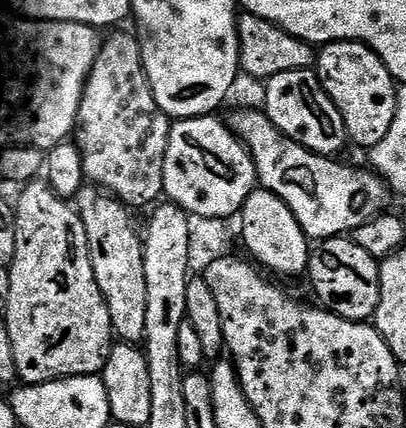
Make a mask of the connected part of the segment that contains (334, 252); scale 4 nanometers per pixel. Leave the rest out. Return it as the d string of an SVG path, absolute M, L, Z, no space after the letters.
M349 235L330 237L328 241L320 242L309 254L307 278L309 277L314 291L317 292L318 299L321 300L318 302L329 312L348 321L368 322L376 314L379 307L379 291L381 290L380 274L381 267L378 258L367 255L367 251L363 251L363 247L359 247L359 243L355 243L352 236Z

